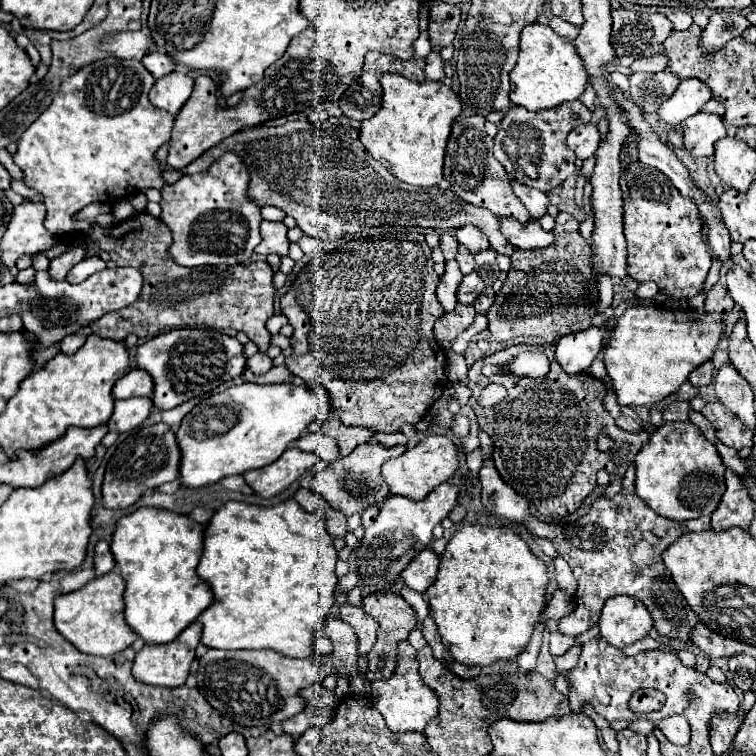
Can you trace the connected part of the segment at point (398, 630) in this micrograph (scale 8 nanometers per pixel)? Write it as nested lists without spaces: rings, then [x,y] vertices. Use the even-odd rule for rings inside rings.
[[[373,592],[373,594],[365,596],[363,598],[363,610],[379,622],[377,642],[371,648],[371,652],[367,654],[369,656],[369,666],[367,666],[367,672],[365,672],[365,678],[369,682],[375,682],[375,680],[383,680],[387,676],[393,676],[395,666],[397,666],[397,644],[407,640],[409,632],[417,628],[417,614],[401,598],[401,594],[395,594],[395,592]]]

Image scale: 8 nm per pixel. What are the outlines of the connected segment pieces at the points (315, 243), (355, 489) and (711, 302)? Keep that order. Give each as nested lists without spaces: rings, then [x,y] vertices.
[[[303,236],[303,238],[299,238],[297,244],[299,244],[299,248],[303,250],[303,254],[307,254],[307,256],[311,256],[311,254],[319,254],[319,252],[323,250],[323,244],[321,244],[319,240],[311,238],[311,236]]]
[[[371,438],[369,442],[357,446],[349,456],[345,458],[337,458],[335,462],[331,462],[321,474],[317,474],[311,480],[311,488],[317,490],[329,504],[331,508],[343,512],[347,518],[351,514],[363,514],[363,510],[371,504],[381,504],[387,496],[389,496],[389,486],[381,476],[381,466],[395,456],[401,456],[407,448],[405,446],[383,446],[381,442],[377,442],[375,438]]]
[[[715,284],[709,292],[707,292],[707,300],[705,300],[705,310],[707,312],[719,312],[719,314],[727,314],[731,312],[735,306],[735,302],[731,300],[729,292],[725,286]]]

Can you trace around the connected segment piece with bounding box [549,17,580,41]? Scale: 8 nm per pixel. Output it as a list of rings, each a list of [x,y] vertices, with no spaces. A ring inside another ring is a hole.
[[[553,17],[549,22],[549,26],[557,34],[571,41],[573,41],[579,35],[579,27],[573,26],[559,17]]]

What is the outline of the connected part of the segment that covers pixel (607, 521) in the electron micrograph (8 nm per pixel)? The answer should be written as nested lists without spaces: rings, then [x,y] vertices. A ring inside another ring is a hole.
[[[481,432],[479,440],[481,440],[481,448],[483,448],[483,468],[479,472],[479,478],[483,484],[481,500],[487,508],[487,512],[509,518],[509,520],[517,520],[517,522],[525,524],[531,534],[553,542],[555,548],[559,550],[559,554],[573,568],[573,574],[577,580],[577,592],[575,592],[577,604],[575,604],[575,612],[571,612],[569,616],[565,616],[557,622],[557,628],[561,634],[579,636],[579,634],[587,632],[591,626],[595,626],[599,622],[601,608],[607,598],[617,596],[617,594],[627,594],[627,596],[639,598],[645,604],[645,608],[653,616],[653,628],[661,636],[677,638],[681,642],[691,640],[689,636],[691,636],[693,626],[699,622],[699,616],[695,618],[695,612],[683,600],[683,594],[671,580],[671,574],[667,572],[667,568],[661,560],[661,554],[669,544],[673,544],[687,530],[699,530],[699,532],[709,530],[711,528],[709,518],[699,518],[699,520],[691,520],[691,522],[667,520],[667,518],[655,514],[647,504],[643,504],[643,500],[639,500],[637,494],[631,494],[623,488],[613,498],[599,496],[593,502],[589,514],[575,520],[575,522],[579,522],[579,526],[585,527],[583,530],[587,530],[587,534],[583,534],[583,540],[581,540],[581,530],[563,528],[561,524],[557,524],[557,526],[545,524],[545,522],[529,516],[529,510],[527,510],[529,502],[523,500],[523,496],[519,496],[517,492],[513,492],[501,480],[499,472],[495,470],[495,464],[491,460],[491,452],[493,452],[491,438],[485,432]]]

